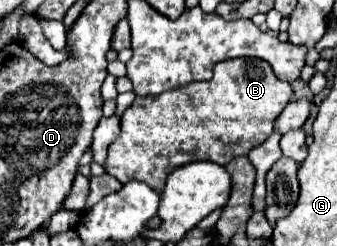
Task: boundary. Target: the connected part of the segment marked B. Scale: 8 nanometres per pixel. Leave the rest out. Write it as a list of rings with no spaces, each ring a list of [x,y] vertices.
[[[236,58],[224,60],[214,66],[214,78],[210,82],[190,82],[176,90],[162,92],[158,96],[134,98],[132,106],[122,114],[120,136],[110,144],[106,158],[106,172],[118,178],[122,184],[130,180],[140,180],[152,190],[162,192],[166,176],[192,160],[210,160],[226,166],[232,158],[246,156],[252,148],[260,146],[272,134],[272,122],[290,102],[292,86],[278,80],[268,62],[260,58]]]

